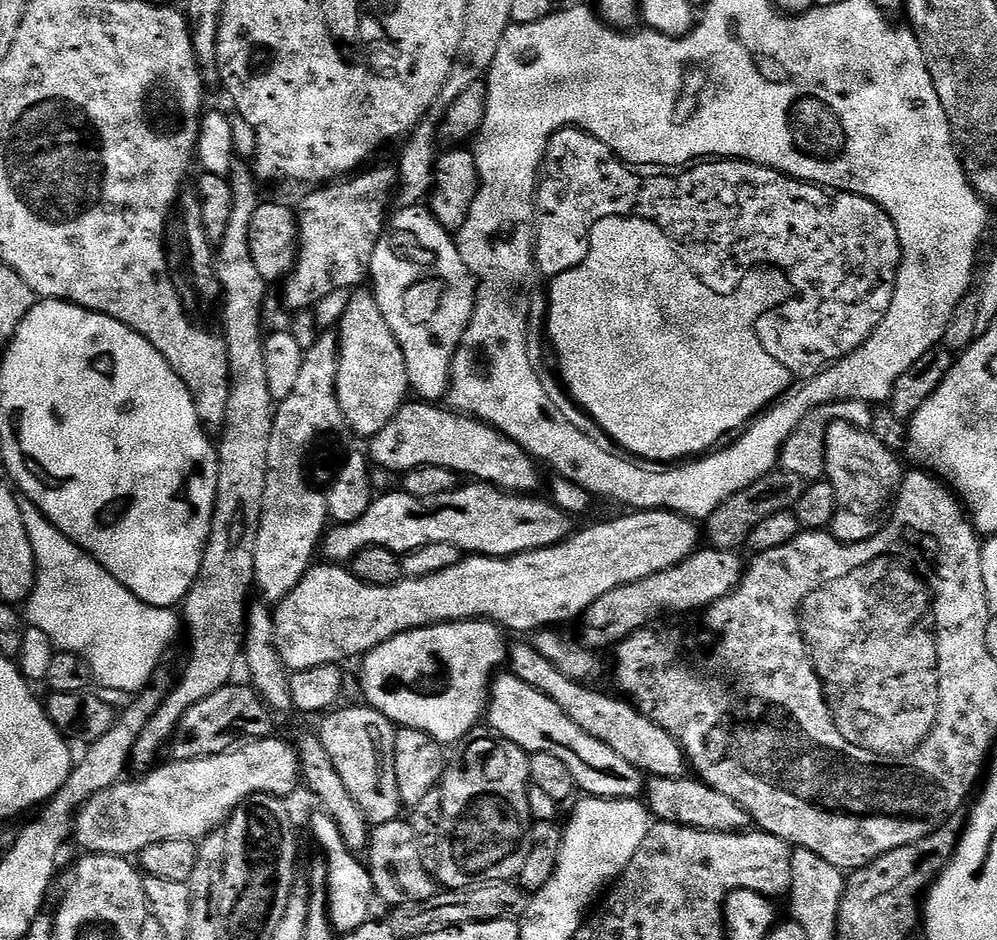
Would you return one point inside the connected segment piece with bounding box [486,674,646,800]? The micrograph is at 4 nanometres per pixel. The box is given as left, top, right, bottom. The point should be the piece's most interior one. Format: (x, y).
(516, 712)

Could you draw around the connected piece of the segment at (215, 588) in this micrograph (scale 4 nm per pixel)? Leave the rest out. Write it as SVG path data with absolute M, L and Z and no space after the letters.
M237 158L232 161L230 170L226 177L229 186L232 188L233 206L230 209L230 220L226 225L225 233L218 241L218 247L215 249L216 254L216 277L220 283L220 295L222 297L222 305L224 304L224 329L222 335L224 345L228 347L228 381L230 382L230 398L226 402L226 422L224 423L224 431L218 436L218 455L220 457L220 465L218 466L218 490L216 491L216 505L214 506L214 514L212 515L212 525L210 526L210 534L208 541L204 547L202 554L202 566L198 570L198 578L194 578L194 586L188 591L188 595L182 601L182 609L184 608L184 616L182 612L182 624L188 627L188 661L184 664L184 669L180 672L180 681L173 688L167 689L164 701L158 706L158 710L150 718L150 722L146 724L146 730L142 730L142 734L138 738L138 742L132 751L131 763L136 764L140 770L148 770L157 763L156 755L160 751L165 751L166 745L171 741L176 727L182 722L182 718L190 706L194 706L198 702L202 702L202 698L210 698L210 694L218 694L218 690L222 690L228 684L233 683L234 676L232 671L235 670L236 664L241 663L242 653L244 651L244 630L248 623L248 591L251 593L254 588L254 542L258 542L258 526L260 525L260 515L262 514L262 506L264 505L264 491L266 490L266 474L268 473L268 451L270 450L270 438L272 437L272 418L274 415L274 401L270 394L270 386L266 386L266 361L262 359L262 346L266 335L265 329L260 329L260 314L264 310L264 299L268 296L269 281L262 278L262 274L258 274L257 268L254 266L254 258L250 258L250 222L254 218L254 210L258 210L258 206L262 203L260 196L261 185L258 183L258 177L254 171L253 165L248 164L243 158Z

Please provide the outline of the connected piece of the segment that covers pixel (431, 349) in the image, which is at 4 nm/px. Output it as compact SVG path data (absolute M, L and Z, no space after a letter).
M427 207L400 208L397 213L387 221L378 246L374 246L370 288L378 302L378 310L382 310L382 318L386 318L386 326L390 326L398 346L402 346L409 389L415 395L417 392L421 401L440 402L448 395L452 362L476 310L476 277L466 262L462 262L453 233L447 232Z

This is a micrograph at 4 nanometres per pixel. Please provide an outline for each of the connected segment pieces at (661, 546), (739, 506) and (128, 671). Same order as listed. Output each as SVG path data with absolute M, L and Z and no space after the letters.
M632 510L624 515L628 516L620 516L617 520L608 520L605 524L592 524L589 528L582 529L581 532L580 529L573 531L567 540L549 548L539 548L533 552L523 552L517 556L478 556L468 554L459 560L456 565L452 565L446 570L440 570L426 576L402 578L396 584L391 584L385 588L362 582L347 567L337 566L331 562L317 563L308 569L308 573L304 575L302 582L298 582L298 586L294 586L294 590L290 590L290 594L285 600L279 601L275 605L276 645L280 651L282 662L288 667L289 673L310 670L314 666L326 666L327 664L343 665L345 663L344 660L352 660L355 656L356 659L362 658L370 650L382 646L382 642L386 642L403 632L409 632L415 628L430 628L433 624L453 624L456 620L490 620L493 624L507 630L509 633L512 631L529 632L529 634L532 634L537 630L547 629L549 626L564 626L560 624L574 619L575 616L576 619L583 617L584 611L594 602L598 602L598 598L602 598L602 594L606 594L618 586L626 586L630 582L638 582L642 578L650 578L650 574L658 574L662 570L670 570L670 566L678 566L691 552L697 551L698 545L701 543L699 540L702 540L702 532L698 527L697 521L686 516L679 516L677 512Z
M773 470L767 472L758 482L746 486L746 490L738 490L714 514L710 514L708 519L703 521L702 532L706 537L707 543L718 550L734 552L743 549L747 545L750 534L754 526L759 526L770 514L782 514L795 509L798 498L802 498L806 481L798 474L792 474L783 470Z
M21 499L20 509L22 523L26 526L26 534L30 534L30 546L34 546L36 559L36 585L26 601L27 623L42 630L42 634L50 638L53 649L78 654L78 658L82 658L90 666L92 679L97 685L101 684L112 692L143 692L149 687L153 679L151 676L155 674L164 651L171 646L172 639L176 636L177 613L170 608L155 608L143 604L97 560L92 560L74 542L70 542L70 538L61 534L29 500Z

